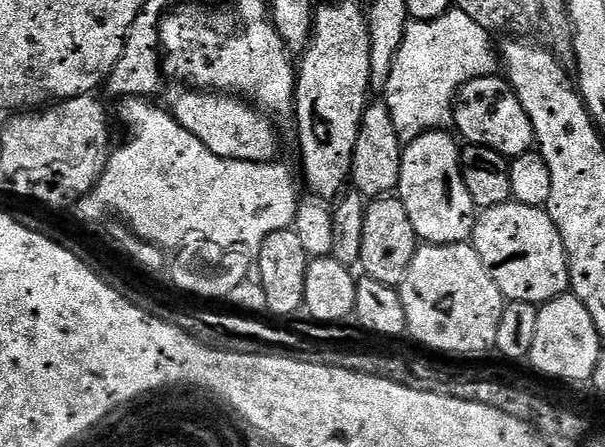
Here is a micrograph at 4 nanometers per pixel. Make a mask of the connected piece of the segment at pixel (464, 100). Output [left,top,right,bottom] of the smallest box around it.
[450,76,536,160]

